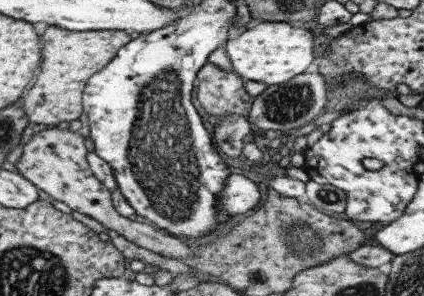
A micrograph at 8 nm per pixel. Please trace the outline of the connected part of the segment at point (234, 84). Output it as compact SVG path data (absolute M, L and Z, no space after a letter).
M206 62L198 71L198 76L195 77L198 78L196 100L206 112L214 116L242 116L242 118L248 116L254 97L244 90L244 80L240 76Z

